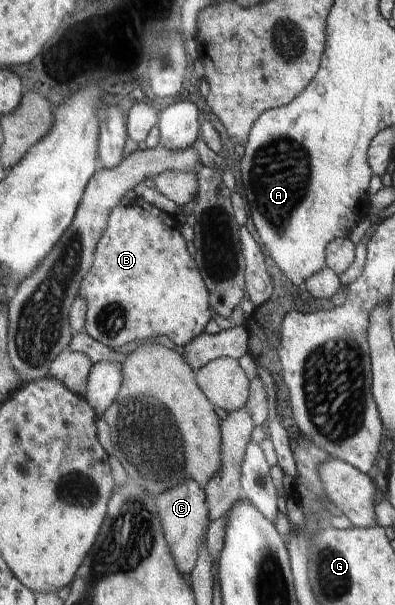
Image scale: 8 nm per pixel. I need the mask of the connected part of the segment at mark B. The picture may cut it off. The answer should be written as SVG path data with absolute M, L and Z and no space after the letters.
M126 198L122 200L109 217L109 227L97 245L93 268L81 283L79 296L88 304L86 332L108 349L122 347L138 339L152 340L158 335L166 335L175 345L186 347L201 336L212 319L213 309L209 289L194 256L188 253L186 241L180 229L164 225L142 205Z

